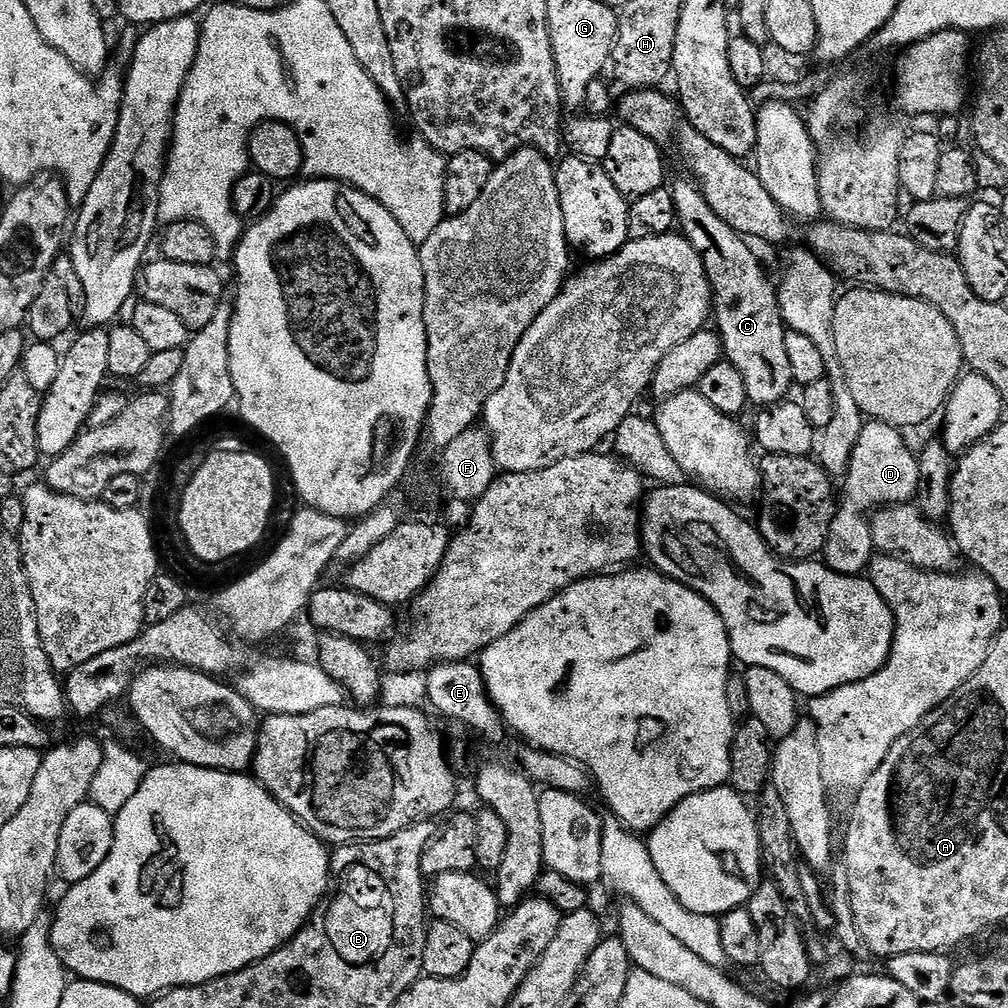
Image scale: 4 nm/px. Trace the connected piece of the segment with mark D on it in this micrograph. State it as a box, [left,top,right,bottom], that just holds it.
[822,422,918,576]

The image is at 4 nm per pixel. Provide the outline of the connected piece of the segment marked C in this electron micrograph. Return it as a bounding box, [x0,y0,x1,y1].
[671,179,794,410]

